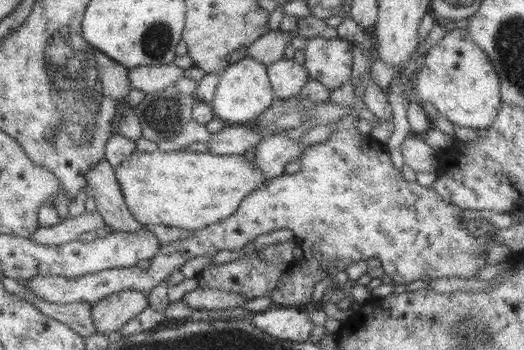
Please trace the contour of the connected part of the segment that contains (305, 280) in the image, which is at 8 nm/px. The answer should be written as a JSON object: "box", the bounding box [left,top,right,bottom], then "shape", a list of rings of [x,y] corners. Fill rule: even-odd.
{"box":[23,115,497,308],"shape":[[[348,115],[342,117],[338,122],[332,123],[332,136],[326,140],[326,142],[322,142],[319,144],[310,145],[304,152],[299,156],[297,159],[299,164],[298,172],[294,174],[286,174],[283,173],[280,176],[277,176],[275,179],[268,180],[267,183],[264,183],[260,188],[257,188],[254,192],[250,192],[247,194],[238,205],[236,211],[234,211],[230,216],[207,226],[206,228],[202,228],[198,231],[193,231],[188,238],[184,240],[177,240],[176,242],[172,242],[170,244],[161,245],[159,253],[150,260],[150,267],[147,269],[140,269],[139,267],[126,267],[126,268],[111,268],[106,269],[100,272],[95,272],[94,274],[79,276],[78,278],[68,278],[66,276],[52,276],[50,274],[38,275],[33,276],[29,281],[26,281],[23,285],[31,290],[39,299],[46,300],[48,302],[54,304],[70,304],[74,302],[90,302],[92,304],[97,303],[99,300],[110,296],[111,294],[116,294],[117,292],[122,292],[123,290],[140,290],[147,292],[152,288],[156,288],[160,282],[165,281],[167,276],[170,276],[171,272],[174,272],[176,269],[180,269],[180,267],[188,260],[195,258],[196,256],[211,254],[215,255],[217,250],[239,250],[248,244],[250,241],[254,240],[259,234],[267,233],[272,230],[281,229],[281,228],[288,228],[288,230],[292,230],[294,232],[295,237],[294,240],[297,241],[298,246],[301,247],[304,259],[300,262],[292,262],[287,264],[286,270],[282,274],[282,278],[279,279],[277,283],[276,290],[272,291],[269,294],[270,302],[272,306],[284,307],[284,308],[299,308],[305,304],[310,304],[312,302],[312,292],[314,292],[314,286],[316,286],[316,282],[320,282],[320,280],[324,280],[324,278],[331,278],[333,280],[340,279],[341,275],[344,274],[346,268],[350,266],[350,264],[358,262],[358,260],[368,260],[368,258],[378,258],[382,264],[382,268],[388,276],[393,279],[394,284],[409,284],[415,280],[428,280],[431,279],[432,282],[437,278],[461,278],[466,280],[467,278],[472,278],[472,276],[476,276],[478,274],[478,270],[480,268],[485,267],[488,263],[491,263],[491,260],[488,258],[488,254],[490,254],[491,244],[488,242],[488,237],[496,232],[497,228],[496,225],[493,225],[491,221],[483,220],[480,218],[477,219],[464,219],[462,217],[462,211],[459,206],[444,200],[436,191],[435,188],[422,186],[417,181],[413,183],[408,183],[402,177],[401,171],[398,170],[391,161],[390,152],[387,149],[387,145],[380,143],[377,140],[372,138],[372,135],[362,135],[358,131],[356,127],[357,122],[359,120],[359,115]]]}

